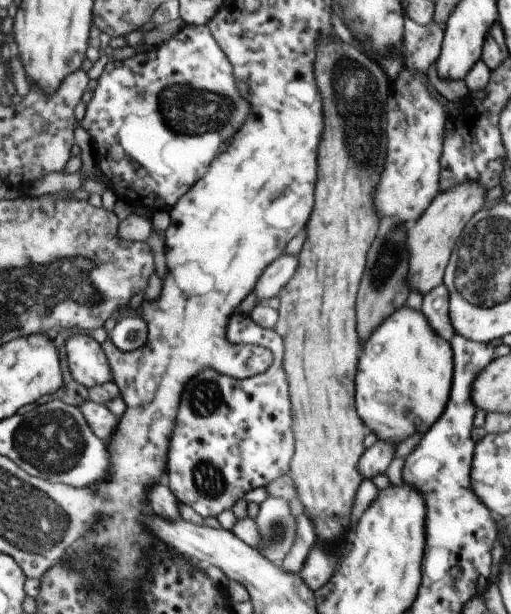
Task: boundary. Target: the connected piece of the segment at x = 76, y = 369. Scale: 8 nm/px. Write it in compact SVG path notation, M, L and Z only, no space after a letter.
M74 334L66 342L66 356L72 379L86 389L113 381L108 356L94 338Z

